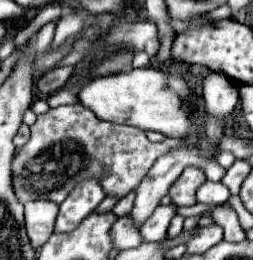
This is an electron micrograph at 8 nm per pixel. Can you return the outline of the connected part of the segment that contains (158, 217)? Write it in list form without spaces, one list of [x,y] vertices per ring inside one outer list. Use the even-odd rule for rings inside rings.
[[[170,204],[170,206],[158,206],[154,210],[154,214],[140,228],[142,242],[160,242],[160,240],[164,240],[168,224],[174,218],[174,214],[176,214],[176,206],[174,204]]]

